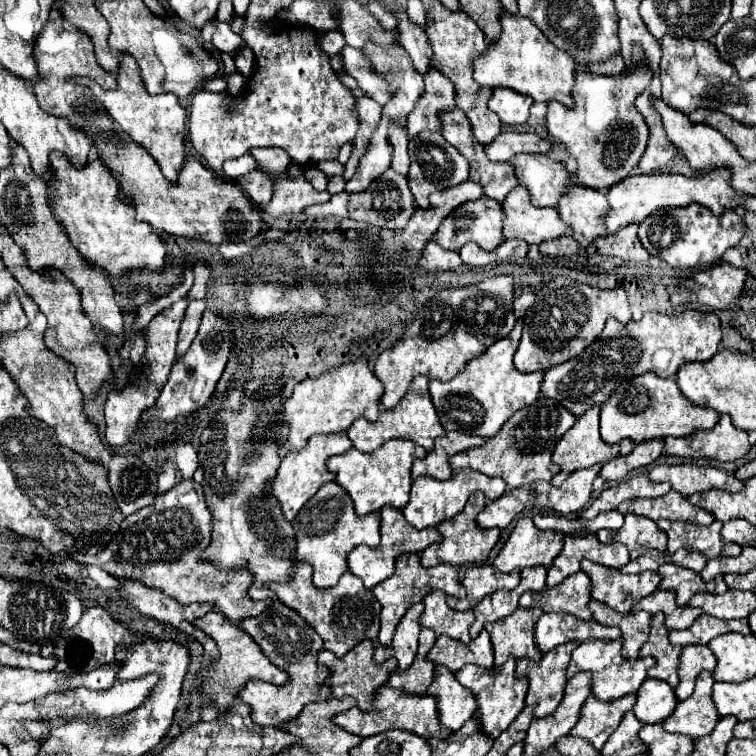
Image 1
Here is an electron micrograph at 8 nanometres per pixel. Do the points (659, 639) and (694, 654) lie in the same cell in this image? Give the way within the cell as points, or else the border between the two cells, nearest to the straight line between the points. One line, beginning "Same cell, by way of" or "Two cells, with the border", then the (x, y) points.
Two cells, with the border (674, 688), (678, 687), (680, 683), (678, 670), (680, 665), (682, 648)

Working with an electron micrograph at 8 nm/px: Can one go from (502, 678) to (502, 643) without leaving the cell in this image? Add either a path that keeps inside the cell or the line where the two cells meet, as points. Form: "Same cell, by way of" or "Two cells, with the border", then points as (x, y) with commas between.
Two cells, with the border (494, 667), (502, 668), (502, 666), (506, 664), (508, 660), (517, 660)

